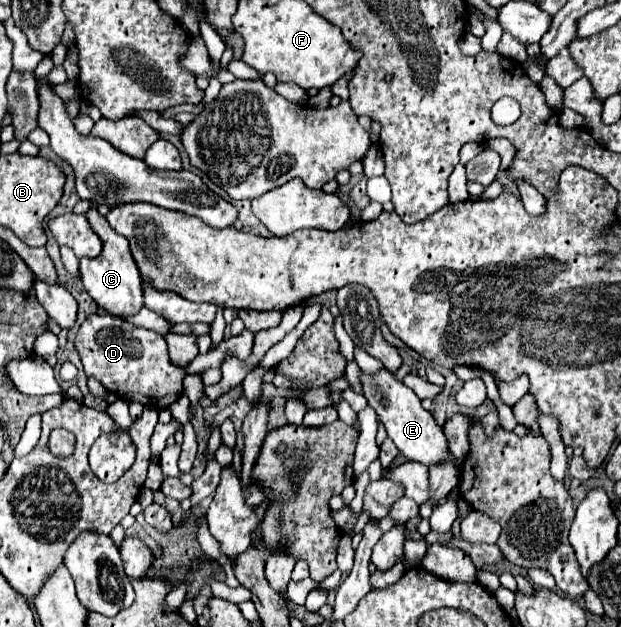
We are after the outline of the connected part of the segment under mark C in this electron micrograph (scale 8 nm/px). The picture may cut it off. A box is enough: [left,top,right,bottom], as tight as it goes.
[79,207,143,315]

